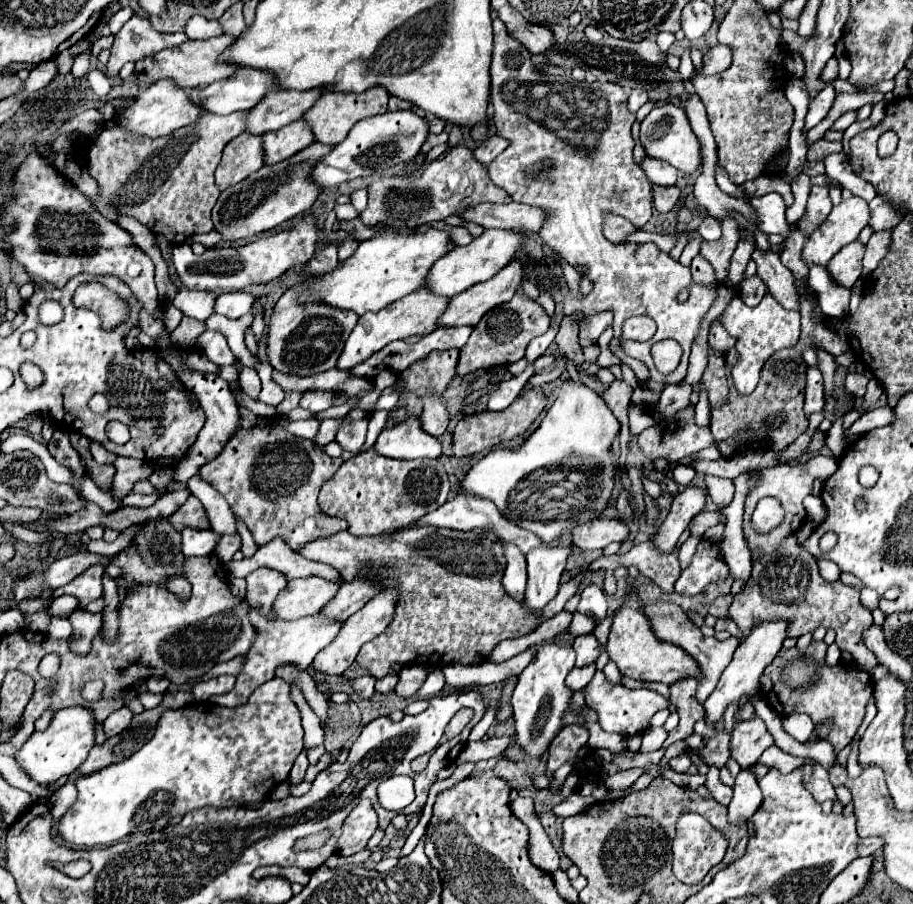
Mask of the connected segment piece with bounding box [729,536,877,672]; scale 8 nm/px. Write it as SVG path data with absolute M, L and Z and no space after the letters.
M787 536L771 554L757 552L753 556L751 578L747 580L743 592L733 598L729 616L745 636L761 620L789 620L787 632L793 638L809 634L817 626L833 628L837 632L835 644L841 650L851 652L861 670L869 672L877 666L875 654L865 646L861 638L861 632L873 624L873 618L871 610L861 604L859 590L843 584L841 580L825 582L819 574L815 556L797 544L795 536Z

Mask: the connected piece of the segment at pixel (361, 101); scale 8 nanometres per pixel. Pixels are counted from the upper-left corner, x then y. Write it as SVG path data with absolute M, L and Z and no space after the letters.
M381 86L365 90L363 94L321 94L319 100L303 114L301 120L305 120L307 126L311 128L315 142L335 146L343 142L343 138L347 136L347 132L351 130L355 122L369 118L369 116L383 114L387 110L387 100L389 100L389 94Z

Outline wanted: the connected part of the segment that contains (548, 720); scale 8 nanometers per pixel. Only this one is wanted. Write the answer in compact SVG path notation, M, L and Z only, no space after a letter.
M545 642L539 646L533 662L519 674L519 682L515 686L511 706L515 720L515 736L529 758L541 758L549 742L561 728L561 720L567 712L571 690L565 686L565 676L575 666L575 652L569 646Z

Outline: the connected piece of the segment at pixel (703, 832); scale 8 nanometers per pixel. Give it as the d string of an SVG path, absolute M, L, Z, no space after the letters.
M683 814L675 828L677 836L673 840L673 874L685 884L699 884L707 872L723 860L729 846L727 838L699 814Z

